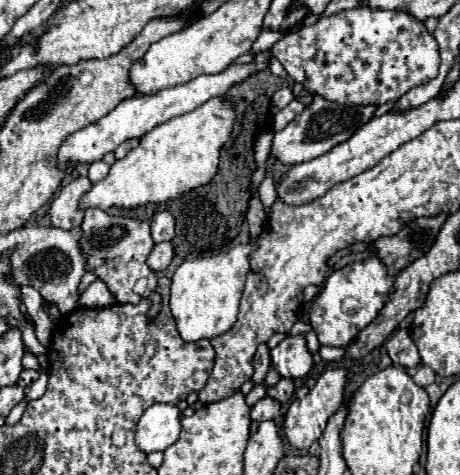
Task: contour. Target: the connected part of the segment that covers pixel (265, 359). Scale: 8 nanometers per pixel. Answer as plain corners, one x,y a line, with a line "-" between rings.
262,343
254,355
254,375
252,375
252,383
254,385
260,385
266,377
270,369
270,349

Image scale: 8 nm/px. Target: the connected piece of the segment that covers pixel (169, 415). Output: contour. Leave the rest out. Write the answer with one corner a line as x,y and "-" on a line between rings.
174,405
148,407
136,425
136,445
144,453
168,449
180,435
180,417
180,409

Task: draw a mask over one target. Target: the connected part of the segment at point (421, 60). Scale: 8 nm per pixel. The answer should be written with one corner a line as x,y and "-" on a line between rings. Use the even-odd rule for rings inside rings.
354,7
322,17
316,25
292,29
270,51
304,89
336,103
382,105
400,99
408,87
434,79
440,67
436,41
424,23
416,23
404,11
372,11
370,7

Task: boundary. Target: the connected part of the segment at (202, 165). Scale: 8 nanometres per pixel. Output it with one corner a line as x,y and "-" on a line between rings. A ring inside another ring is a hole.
214,97
194,111
154,127
140,139
138,147
110,167
110,173
102,181
94,183
92,189
82,195
80,209
98,207
106,211
110,207
130,209
148,203
164,203
210,183
218,171
220,147
232,133
234,117
234,105
226,99

